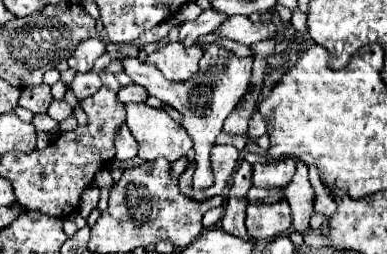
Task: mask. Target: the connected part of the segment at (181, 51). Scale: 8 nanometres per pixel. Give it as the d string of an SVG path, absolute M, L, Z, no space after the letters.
M167 43L159 51L153 51L147 61L157 65L169 81L187 81L195 71L203 51L199 45L183 47L179 43Z

